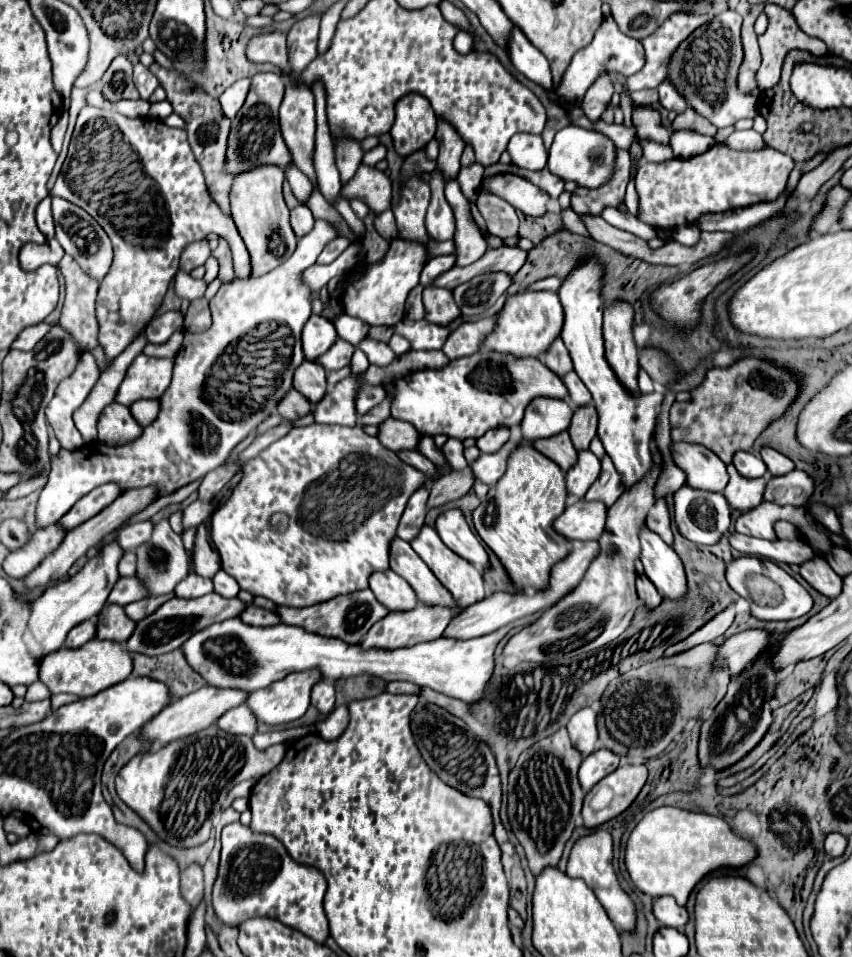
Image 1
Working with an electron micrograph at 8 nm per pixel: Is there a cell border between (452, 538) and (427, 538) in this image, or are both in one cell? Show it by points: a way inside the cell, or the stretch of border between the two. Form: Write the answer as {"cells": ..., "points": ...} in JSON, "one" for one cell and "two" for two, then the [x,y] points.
{"cells":"two","points":[[435,526],[440,539],[442,539],[442,543],[448,549],[451,549],[456,555],[463,557],[468,563],[477,566],[482,571]]}

